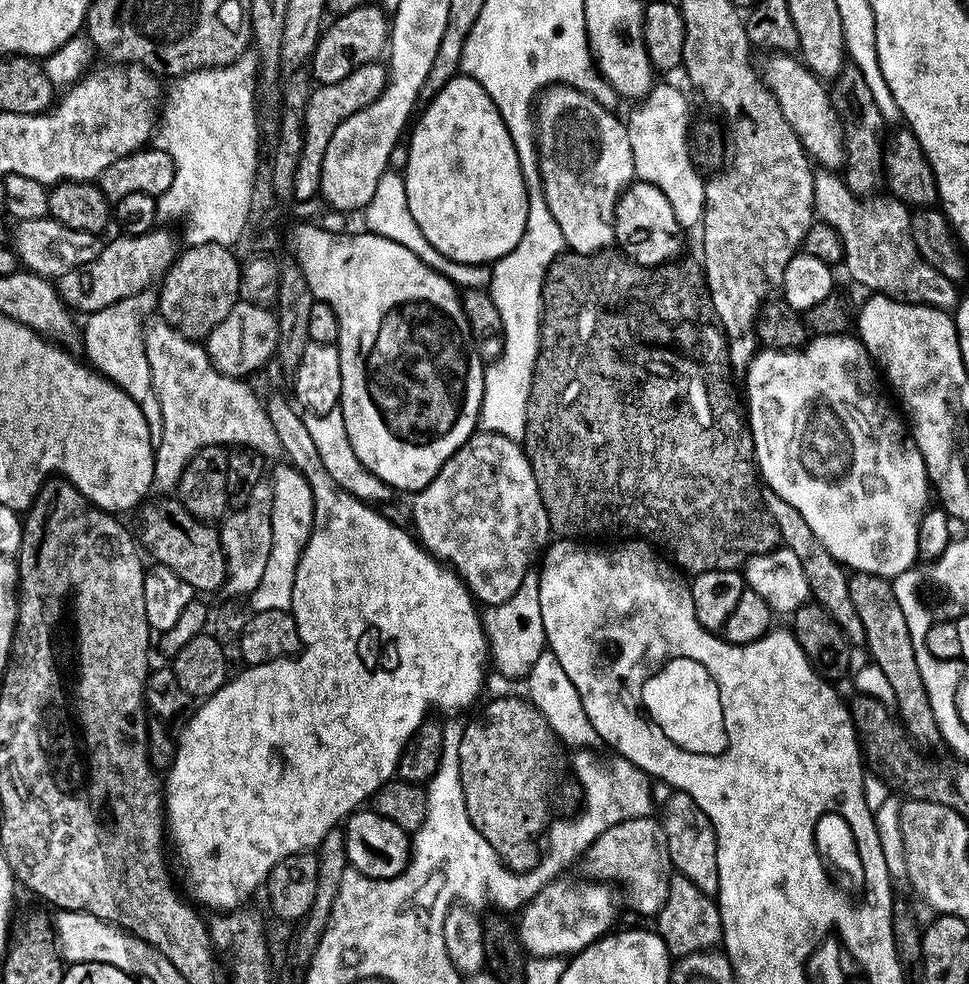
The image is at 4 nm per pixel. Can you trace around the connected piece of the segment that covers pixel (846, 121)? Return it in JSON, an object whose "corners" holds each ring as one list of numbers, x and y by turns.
{"corners":[[851,62,845,63,843,70,831,81,830,95,844,131,844,185,861,198,879,193,884,184,886,121,882,110,878,110,878,102,874,102,874,94,870,94,870,86,866,86,866,78,862,78,862,70]]}

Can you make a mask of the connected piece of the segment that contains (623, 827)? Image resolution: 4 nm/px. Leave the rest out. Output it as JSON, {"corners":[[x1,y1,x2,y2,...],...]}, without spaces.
{"corners":[[635,816,612,824,584,853,583,864,583,875,587,879,621,884,628,891,629,906,638,915,655,918,660,915,662,906,666,906,674,869,670,850,666,846,664,826,659,819]]}

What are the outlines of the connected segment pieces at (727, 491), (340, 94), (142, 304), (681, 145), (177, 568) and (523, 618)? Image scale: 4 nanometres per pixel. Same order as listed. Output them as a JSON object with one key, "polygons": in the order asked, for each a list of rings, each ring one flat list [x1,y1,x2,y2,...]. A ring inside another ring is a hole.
{"polygons":[[[571,250,565,251,557,256,556,261,548,268,548,273,542,286,540,295,540,349,538,358,534,366,532,375,532,385,528,395,528,409,526,410,526,430,522,447,528,456,528,461,534,474,534,482,538,486,538,494,542,498,542,506,546,506,548,511,548,526,553,533,559,534,564,538,600,538,596,536,637,536,637,541,647,542,653,549,659,550,677,569,683,570,688,574,705,572,706,570,726,570,734,568,743,569,748,561,753,560,755,556,761,556,767,552,774,551,775,548,781,547,780,531,770,518,770,514,764,505,761,485,758,483,757,465,753,455,752,435,745,417,742,415,742,408,736,405,736,392,732,389,732,379,734,373,731,364,728,363,728,340,724,336,724,331,720,329,720,321,716,318,714,302,710,298,708,284,704,281,704,273,701,265,680,264,681,262,669,262,661,264,659,268,647,268,638,262,634,262,629,256,624,255,619,250,605,250,602,252,591,252,590,254,578,254]],[[377,62,358,66,342,82,322,84,311,89,308,105,304,111,304,141,302,142,302,158,298,158,298,174,294,174,293,197,298,201,308,200,320,191,322,182,322,158,326,158,326,146,330,146,330,138,334,138,334,130,350,118,350,114,361,112,370,102,374,102,388,85,388,69]],[[155,291,139,292,137,296,131,296,122,302,111,304,97,312,87,313,85,320,88,321,82,324,82,349,84,348,85,354,83,353,83,355,86,357,87,363,95,368,105,380,111,380,126,394,130,394,130,398,134,398,134,402,142,410,142,418,146,418,146,426,150,426,150,442,154,446,162,442,162,410,158,406,158,398,152,389,152,371,144,350,142,325,145,323,144,312,155,313,157,308,158,296]],[[653,83,647,96,635,105,632,117,627,117,628,137,630,138,630,150,634,154,634,166,636,176,641,180,650,182,666,194,670,206,674,209,674,218,678,218,680,227,691,230,699,225,704,219,704,190,706,181,700,177,697,161,694,159,693,149,690,147,690,124,688,128,688,100,680,88,672,84]],[[156,499,160,500,154,501,153,504,145,503,139,509,141,512,138,540,143,551,147,555,149,552,156,564,174,570,174,574,178,574,178,578,182,578,182,582,190,582,190,586,197,593,216,591,219,593,228,576,219,531,211,523,199,520,197,516,186,511,181,506,179,499]],[[533,570,522,578,522,586,509,600,493,604,483,613,484,632,488,635,488,650,491,663,508,680,523,681,530,674,534,662,546,651,542,606,538,602,540,573]]]}

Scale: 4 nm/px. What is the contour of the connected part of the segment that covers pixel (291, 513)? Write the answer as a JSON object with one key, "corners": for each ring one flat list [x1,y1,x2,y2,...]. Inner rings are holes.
{"corners":[[281,462,273,472,271,469,270,479,274,494,270,559,266,562,266,571,262,573,262,582,258,582,258,586,252,591,252,612,291,609,298,558,312,533,312,487,303,472]]}

